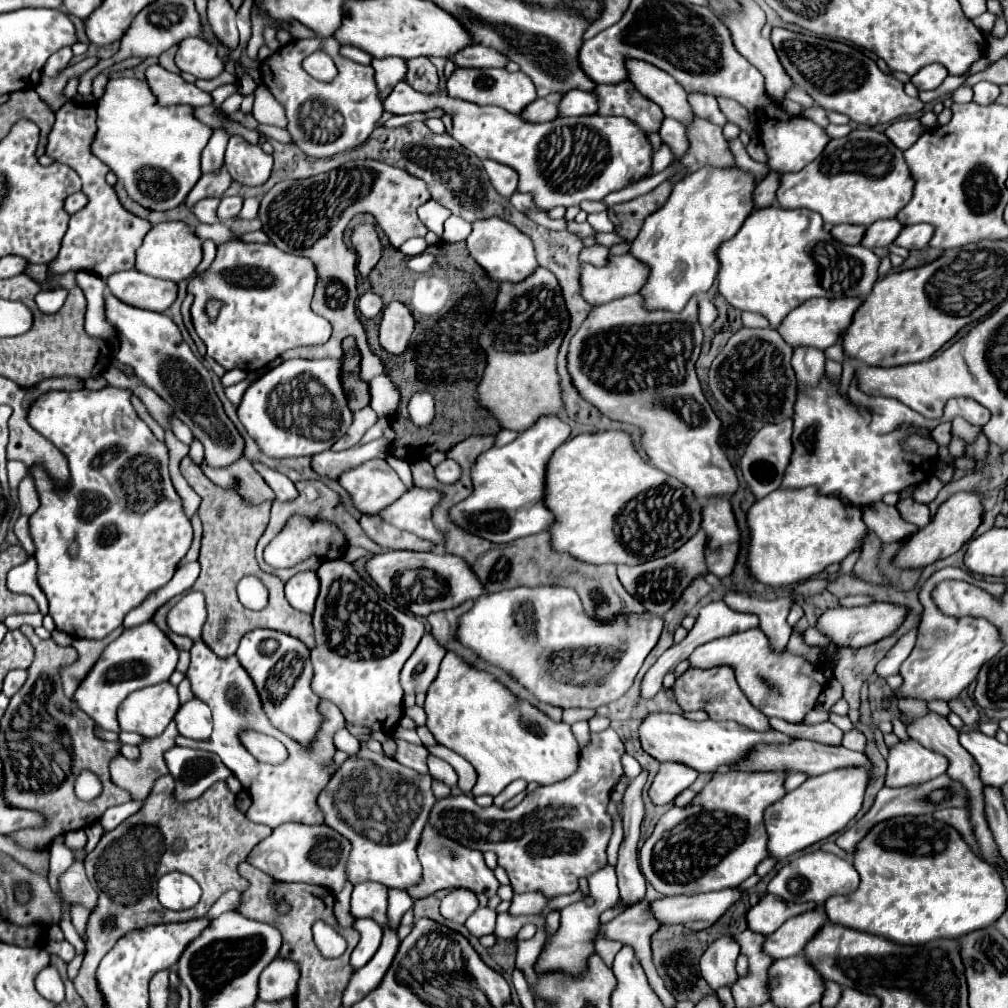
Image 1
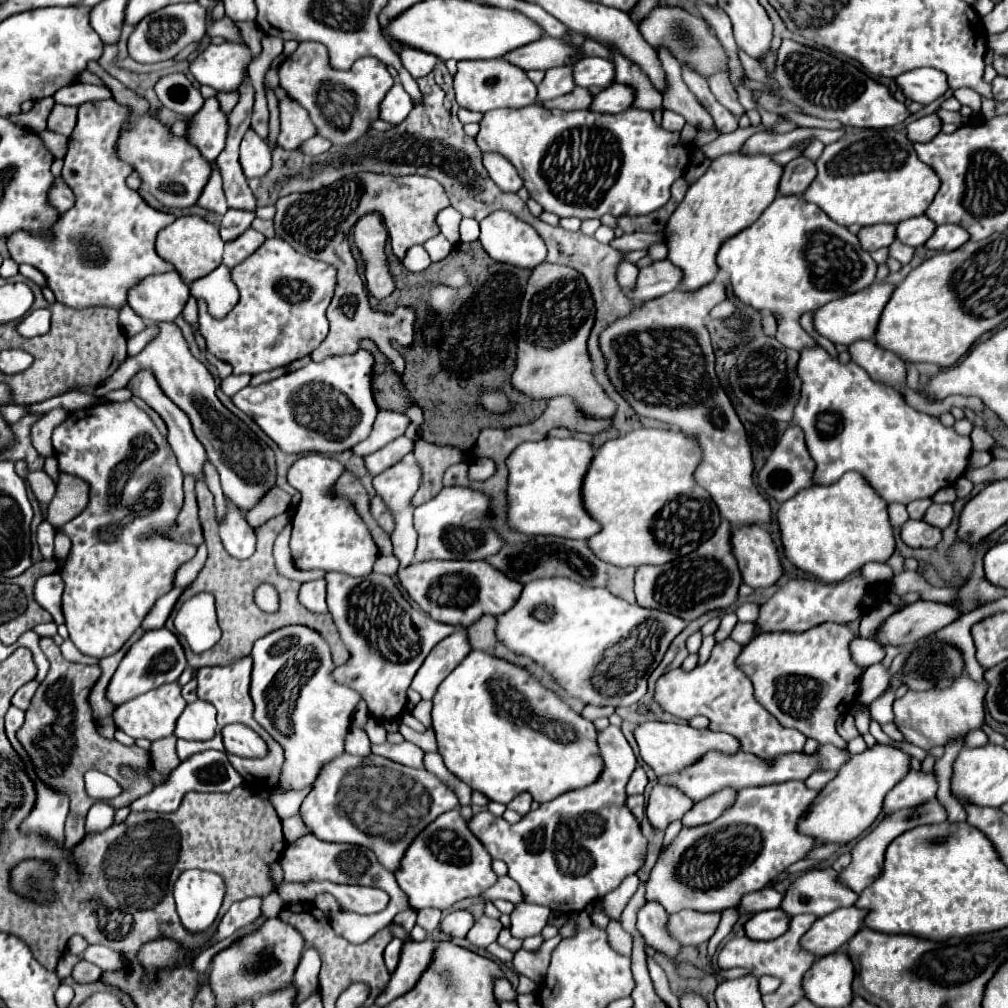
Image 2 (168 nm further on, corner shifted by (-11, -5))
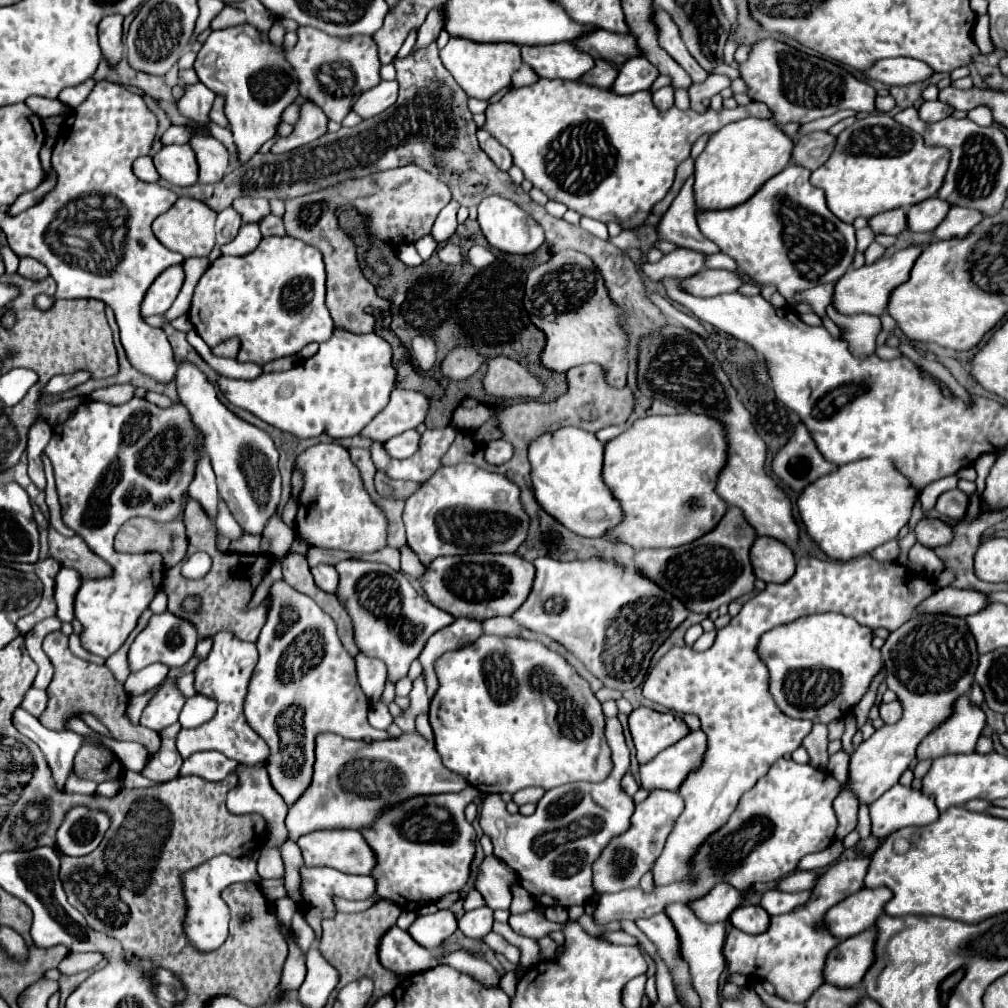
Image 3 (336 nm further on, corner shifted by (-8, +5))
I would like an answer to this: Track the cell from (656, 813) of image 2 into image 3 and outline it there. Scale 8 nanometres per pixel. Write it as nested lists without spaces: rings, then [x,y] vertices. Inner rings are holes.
[[[655,789],[651,795],[637,805],[633,817],[631,817],[631,827],[613,837],[609,845],[601,851],[601,857],[593,863],[593,891],[595,895],[605,895],[605,893],[617,893],[623,889],[633,889],[639,885],[641,877],[653,867],[657,857],[663,851],[663,845],[681,815],[683,801],[677,793],[673,791],[663,791]]]

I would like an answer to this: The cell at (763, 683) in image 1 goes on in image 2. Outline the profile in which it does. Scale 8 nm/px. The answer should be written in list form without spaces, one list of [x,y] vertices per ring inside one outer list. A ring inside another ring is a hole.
[[[822,623],[818,627],[812,627],[804,633],[760,633],[750,643],[746,643],[736,657],[736,667],[746,671],[748,679],[752,679],[756,701],[772,713],[780,725],[796,729],[804,733],[806,737],[816,739],[818,743],[832,743],[836,747],[846,747],[846,741],[836,733],[834,721],[846,713],[848,707],[840,707],[842,699],[846,695],[846,687],[852,683],[852,697],[858,689],[858,679],[864,669],[856,667],[856,663],[850,659],[848,643],[854,639],[854,633],[846,625],[838,623]]]

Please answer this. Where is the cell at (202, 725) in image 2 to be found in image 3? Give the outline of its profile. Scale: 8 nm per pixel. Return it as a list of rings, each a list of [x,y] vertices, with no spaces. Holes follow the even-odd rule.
[[[195,695],[195,697],[189,697],[185,701],[185,707],[181,709],[181,715],[179,715],[179,723],[181,727],[189,729],[189,727],[199,727],[201,723],[209,721],[213,715],[215,715],[215,709],[217,709],[217,703],[209,697],[203,697],[203,695]]]

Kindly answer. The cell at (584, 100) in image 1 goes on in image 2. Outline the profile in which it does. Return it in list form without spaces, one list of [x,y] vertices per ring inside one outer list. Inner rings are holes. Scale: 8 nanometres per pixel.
[[[614,83],[612,87],[602,89],[594,97],[594,101],[590,105],[590,111],[596,111],[596,113],[622,113],[624,109],[628,109],[632,105],[632,101],[634,101],[632,87]]]

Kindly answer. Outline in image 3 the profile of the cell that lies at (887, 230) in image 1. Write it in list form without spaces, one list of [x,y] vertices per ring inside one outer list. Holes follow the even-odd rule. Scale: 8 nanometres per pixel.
[[[931,197],[931,199],[923,201],[923,203],[913,205],[907,211],[909,229],[915,231],[915,233],[923,233],[923,231],[931,233],[947,217],[949,207],[951,205],[945,199],[939,199],[939,197]]]

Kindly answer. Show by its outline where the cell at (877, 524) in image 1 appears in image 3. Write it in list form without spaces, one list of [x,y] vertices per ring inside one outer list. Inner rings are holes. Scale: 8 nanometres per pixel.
[[[923,519],[917,527],[915,527],[915,535],[917,535],[917,541],[929,549],[935,549],[935,547],[945,547],[953,541],[953,527],[939,521],[939,519]]]

